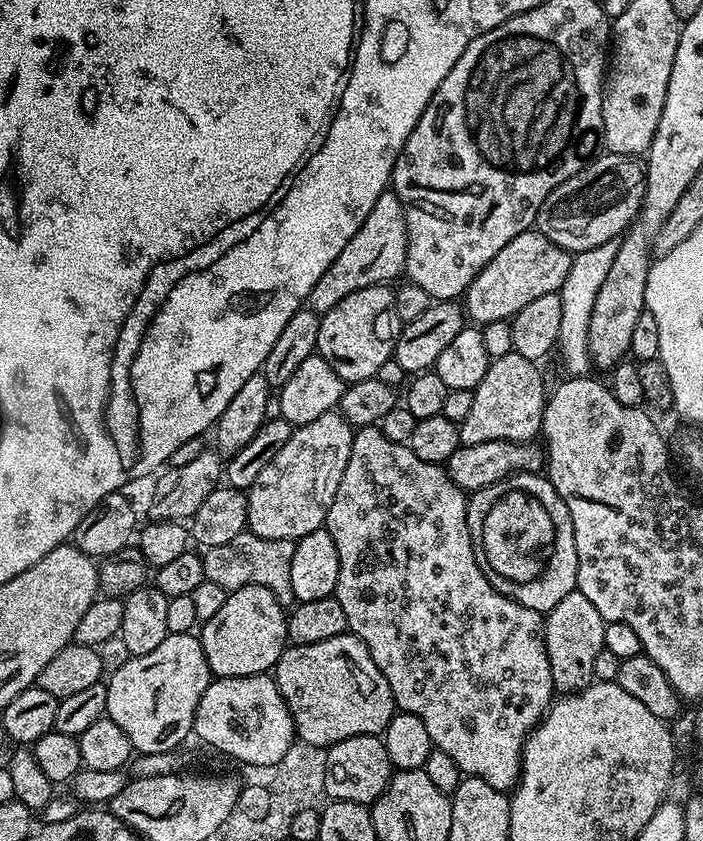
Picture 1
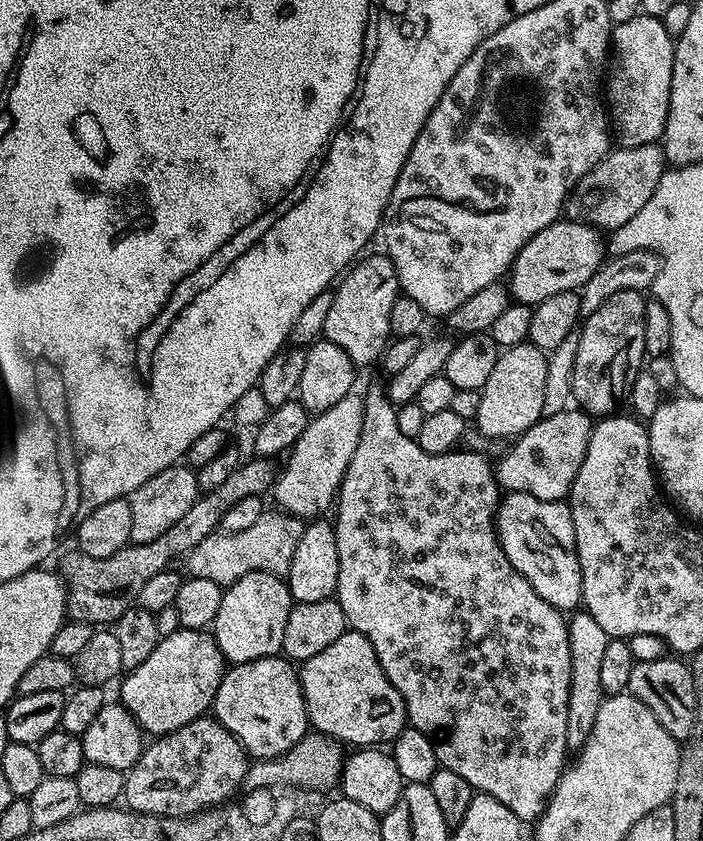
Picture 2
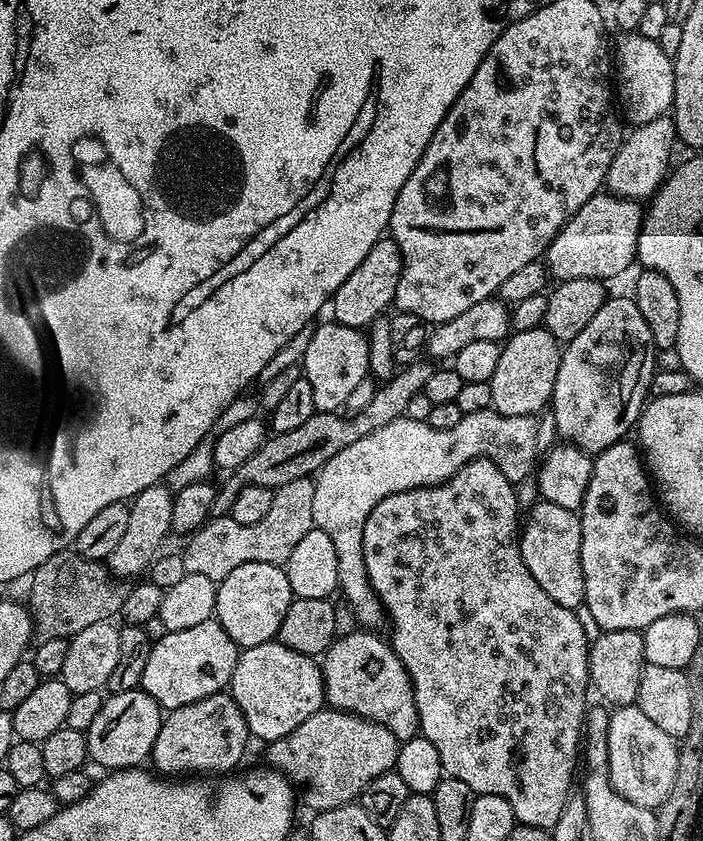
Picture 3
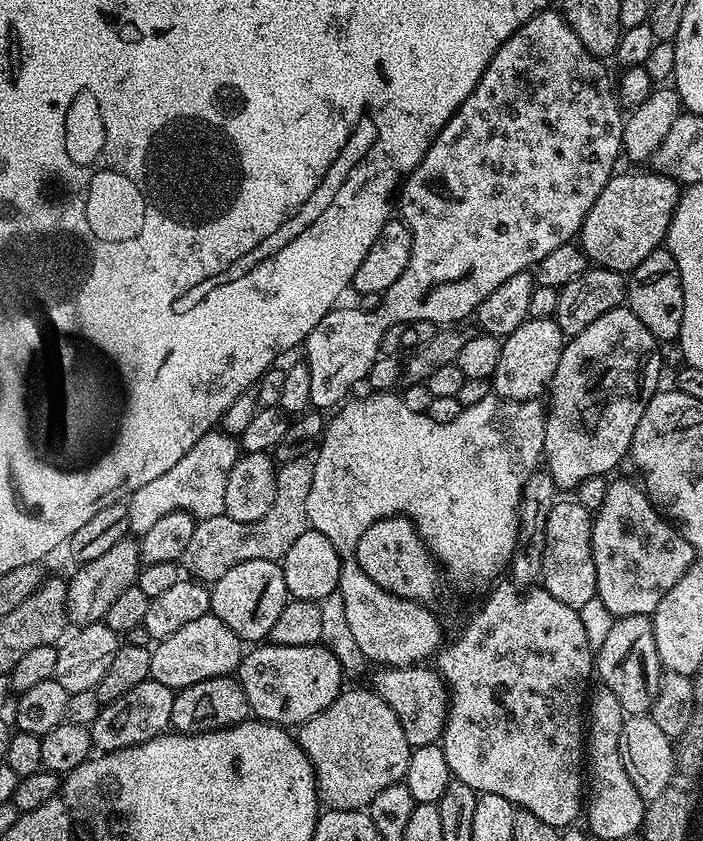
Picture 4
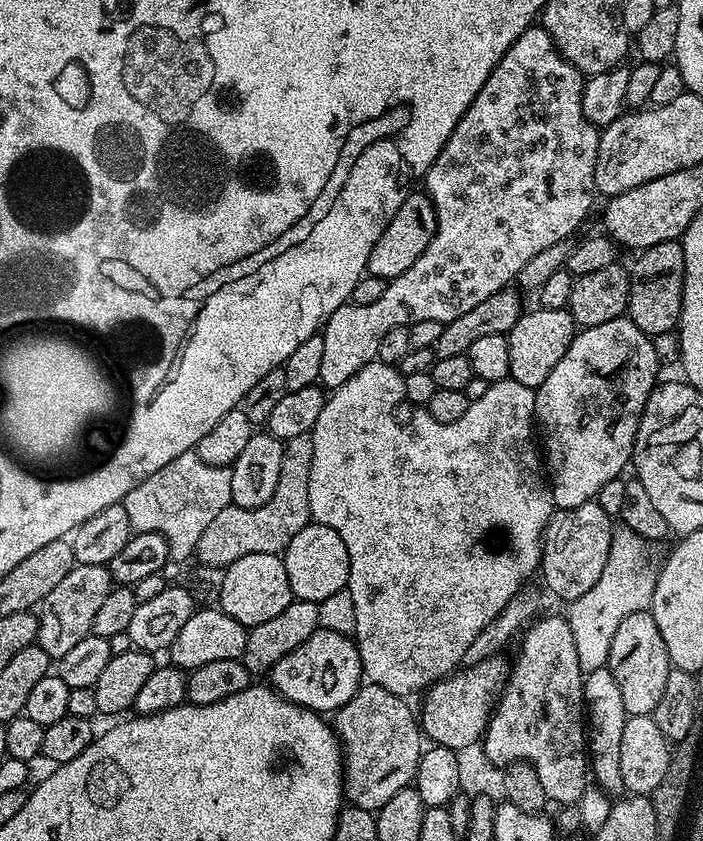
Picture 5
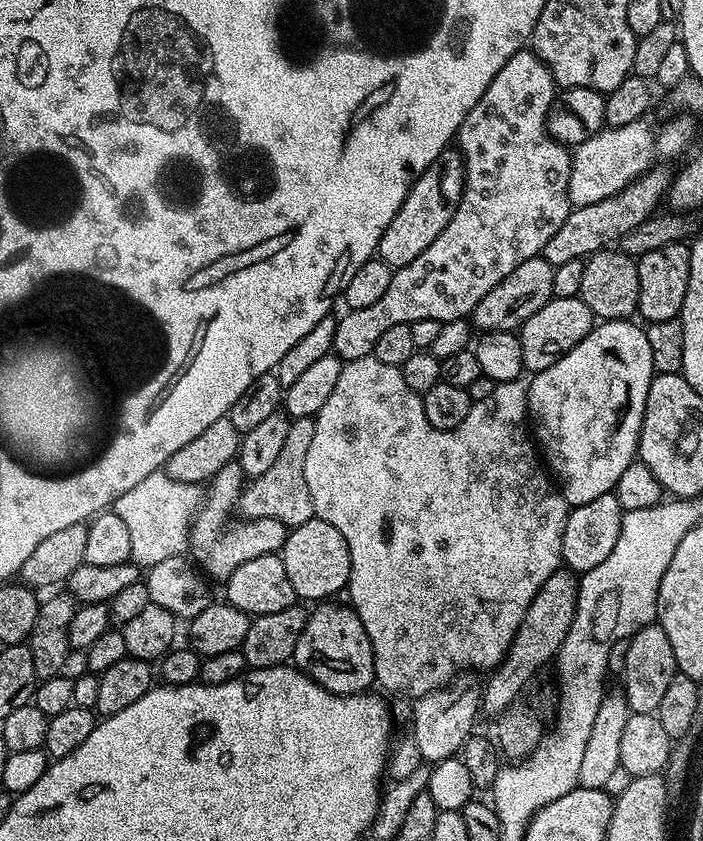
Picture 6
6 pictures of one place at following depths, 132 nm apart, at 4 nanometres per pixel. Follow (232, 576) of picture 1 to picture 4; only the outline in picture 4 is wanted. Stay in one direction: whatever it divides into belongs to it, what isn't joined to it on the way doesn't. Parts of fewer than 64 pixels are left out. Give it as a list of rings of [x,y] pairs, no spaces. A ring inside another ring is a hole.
[[[308,454],[283,461],[276,469],[274,506],[270,506],[270,510],[265,516],[258,518],[258,522],[234,522],[226,515],[199,521],[190,538],[190,543],[186,545],[186,554],[182,561],[182,567],[188,571],[185,573],[193,580],[211,586],[216,583],[218,578],[222,578],[222,574],[226,574],[226,570],[230,570],[230,566],[238,566],[242,562],[254,562],[255,560],[283,561],[286,550],[290,550],[290,546],[294,546],[294,542],[298,542],[298,538],[302,538],[302,534],[309,531],[306,498],[310,498],[310,486],[314,482],[315,465],[315,459]]]

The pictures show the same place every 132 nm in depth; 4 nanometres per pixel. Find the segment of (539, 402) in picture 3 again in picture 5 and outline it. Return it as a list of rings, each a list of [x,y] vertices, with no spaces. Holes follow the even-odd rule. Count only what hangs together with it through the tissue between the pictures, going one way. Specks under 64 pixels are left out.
[[[539,306],[533,312],[525,311],[514,322],[514,326],[506,333],[510,346],[510,370],[508,375],[514,382],[522,382],[522,386],[537,389],[550,378],[550,370],[564,360],[566,350],[570,350],[572,340],[578,335],[578,325],[567,308],[562,310],[546,310]]]

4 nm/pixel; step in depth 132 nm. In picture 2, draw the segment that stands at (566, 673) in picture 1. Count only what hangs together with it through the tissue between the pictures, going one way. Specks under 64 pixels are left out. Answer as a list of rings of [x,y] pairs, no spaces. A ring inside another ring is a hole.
[[[586,610],[573,611],[567,621],[570,644],[570,696],[566,710],[566,738],[569,749],[579,750],[583,748],[594,726],[594,718],[598,718],[598,706],[606,698],[602,690],[601,667],[610,637]]]

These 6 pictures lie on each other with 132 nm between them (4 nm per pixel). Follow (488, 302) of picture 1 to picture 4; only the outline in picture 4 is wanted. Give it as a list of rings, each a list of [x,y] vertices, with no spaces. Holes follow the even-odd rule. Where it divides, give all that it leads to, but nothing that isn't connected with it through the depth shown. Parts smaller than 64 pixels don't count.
[[[655,170],[617,171],[594,198],[590,214],[578,233],[578,243],[593,265],[615,272],[632,273],[651,252],[665,243],[668,227],[680,201],[681,185]]]

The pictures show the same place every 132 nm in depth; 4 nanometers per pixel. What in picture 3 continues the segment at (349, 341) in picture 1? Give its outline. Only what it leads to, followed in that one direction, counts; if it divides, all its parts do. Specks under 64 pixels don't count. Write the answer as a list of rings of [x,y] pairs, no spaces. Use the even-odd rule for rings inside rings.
[[[381,238],[378,242],[374,242],[374,246],[370,246],[370,254],[362,258],[362,266],[358,266],[358,270],[354,270],[354,274],[350,274],[350,278],[346,278],[346,282],[342,282],[342,286],[338,286],[338,290],[332,295],[331,319],[342,326],[361,330],[367,329],[373,320],[381,319],[388,304],[390,308],[396,299],[403,265],[404,259],[395,240]]]

